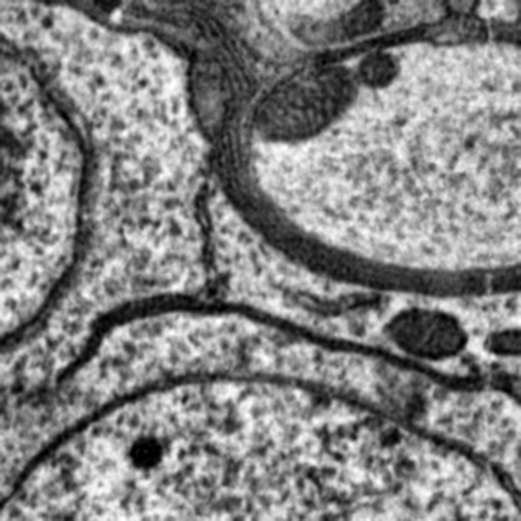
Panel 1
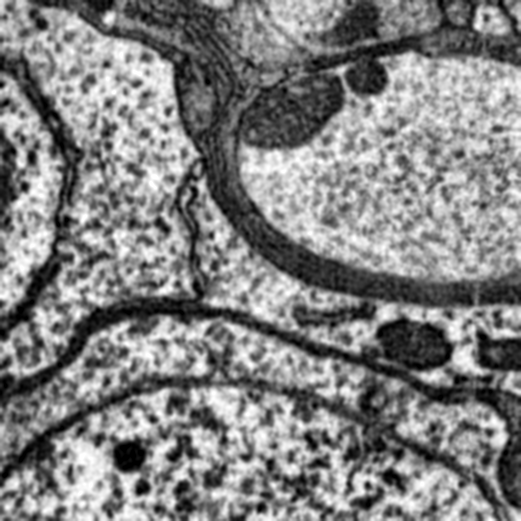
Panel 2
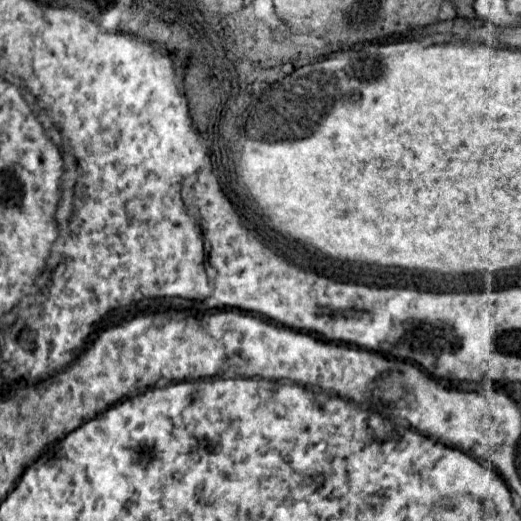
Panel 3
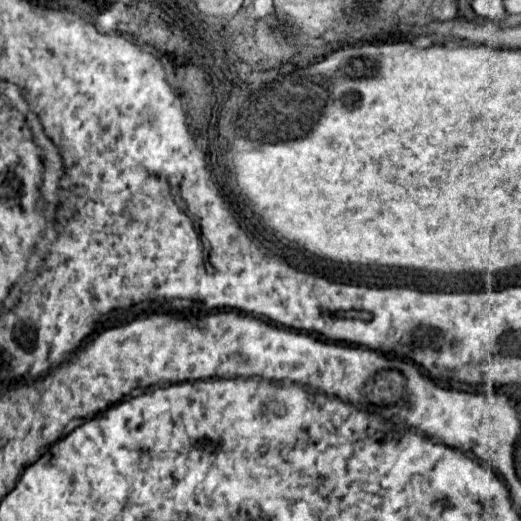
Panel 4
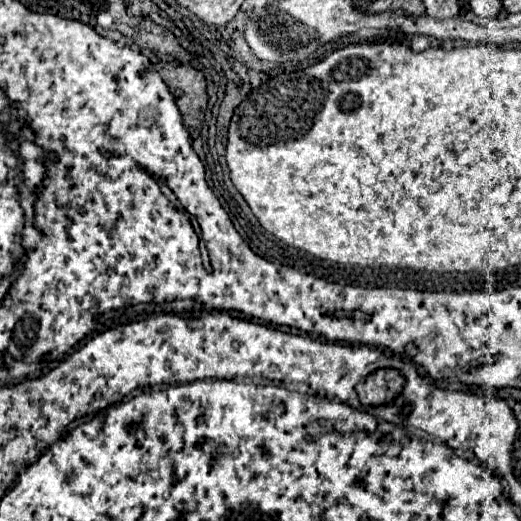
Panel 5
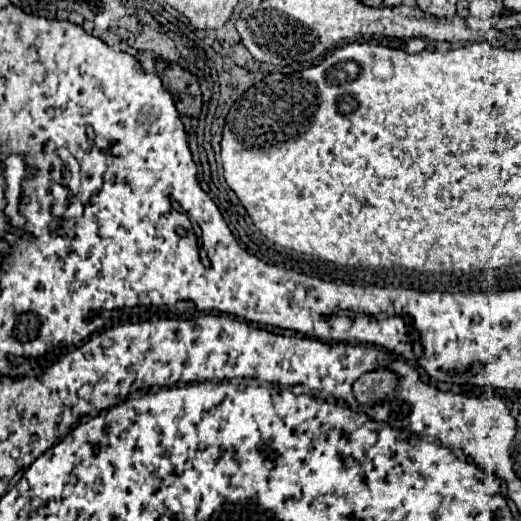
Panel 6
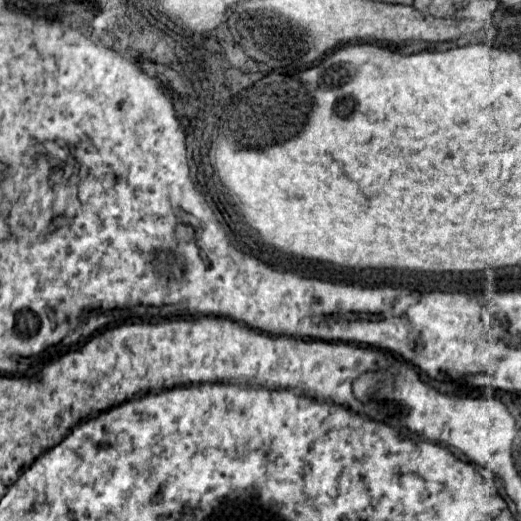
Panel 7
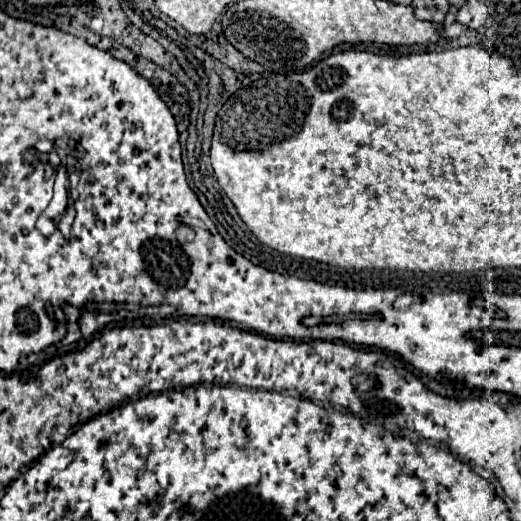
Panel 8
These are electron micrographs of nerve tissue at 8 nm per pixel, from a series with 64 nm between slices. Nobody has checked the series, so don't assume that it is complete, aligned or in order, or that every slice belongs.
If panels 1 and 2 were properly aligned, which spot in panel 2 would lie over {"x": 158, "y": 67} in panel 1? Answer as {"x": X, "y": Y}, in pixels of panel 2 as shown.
{"x": 151, "y": 70}

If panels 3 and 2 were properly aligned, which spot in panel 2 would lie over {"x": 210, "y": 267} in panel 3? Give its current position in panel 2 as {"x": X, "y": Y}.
{"x": 198, "y": 271}

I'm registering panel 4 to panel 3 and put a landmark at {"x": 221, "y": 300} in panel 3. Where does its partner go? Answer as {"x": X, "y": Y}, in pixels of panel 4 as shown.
{"x": 221, "y": 300}

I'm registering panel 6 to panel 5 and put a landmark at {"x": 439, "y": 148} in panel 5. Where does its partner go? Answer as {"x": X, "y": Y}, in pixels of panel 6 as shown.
{"x": 439, "y": 148}

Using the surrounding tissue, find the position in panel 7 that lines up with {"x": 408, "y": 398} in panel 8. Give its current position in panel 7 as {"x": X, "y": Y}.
{"x": 408, "y": 398}

